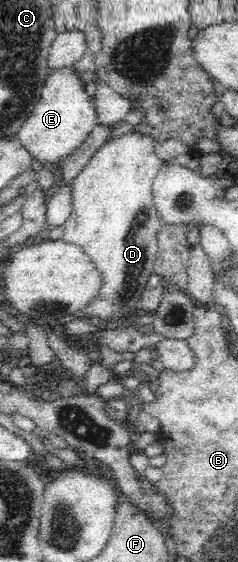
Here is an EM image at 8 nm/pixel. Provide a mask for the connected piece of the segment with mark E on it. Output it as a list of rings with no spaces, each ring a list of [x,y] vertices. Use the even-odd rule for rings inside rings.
[[[61,67],[49,69],[39,100],[24,119],[16,137],[35,159],[36,167],[47,162],[61,163],[87,139],[98,125],[97,111],[77,69]]]

